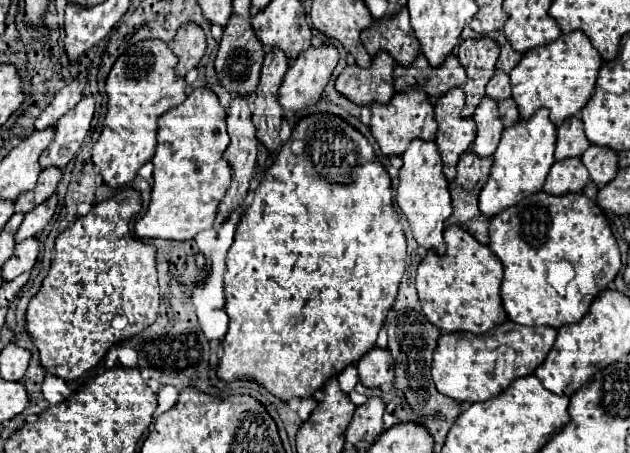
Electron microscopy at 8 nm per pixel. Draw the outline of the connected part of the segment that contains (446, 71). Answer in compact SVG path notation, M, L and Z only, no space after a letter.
M418 54L414 58L414 62L408 66L402 66L402 64L394 66L396 92L416 86L416 88L422 88L428 96L438 98L438 96L446 94L450 88L462 86L464 78L466 78L466 72L464 72L460 60L456 58L456 54L450 54L444 60L444 64L436 66L436 68L430 66L422 54Z

